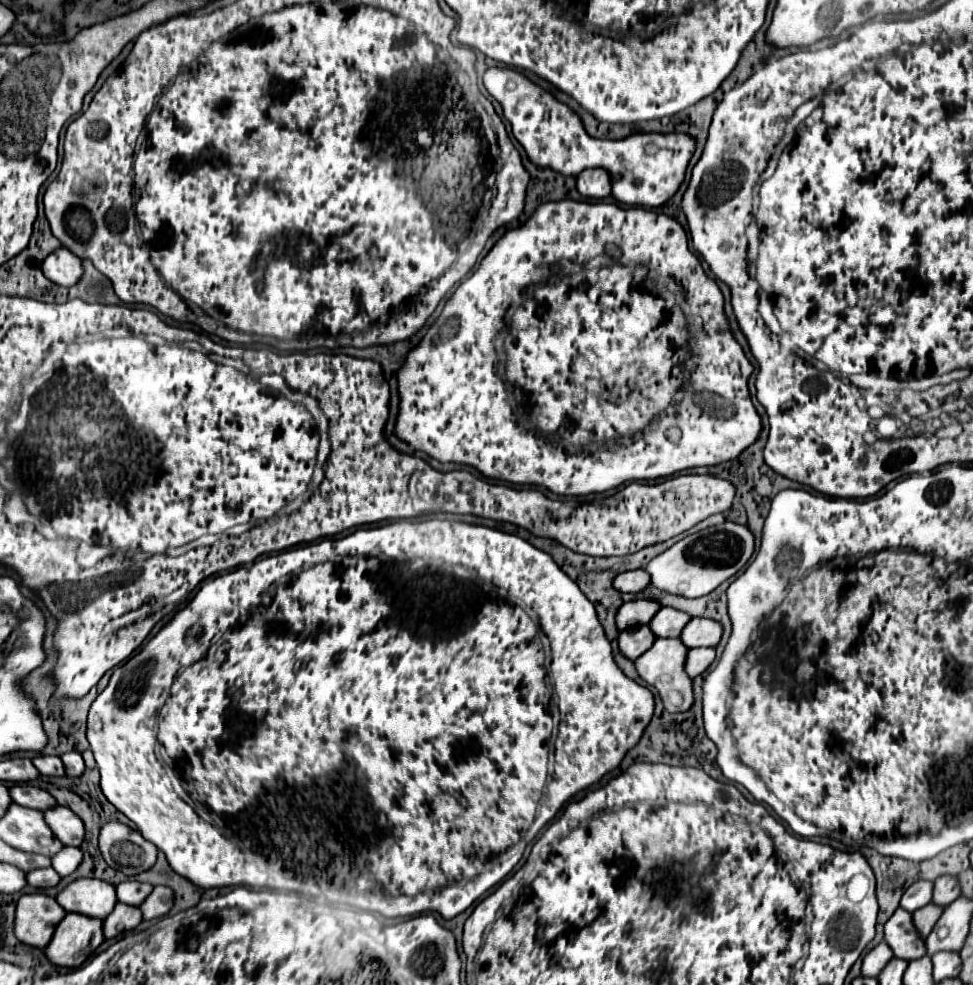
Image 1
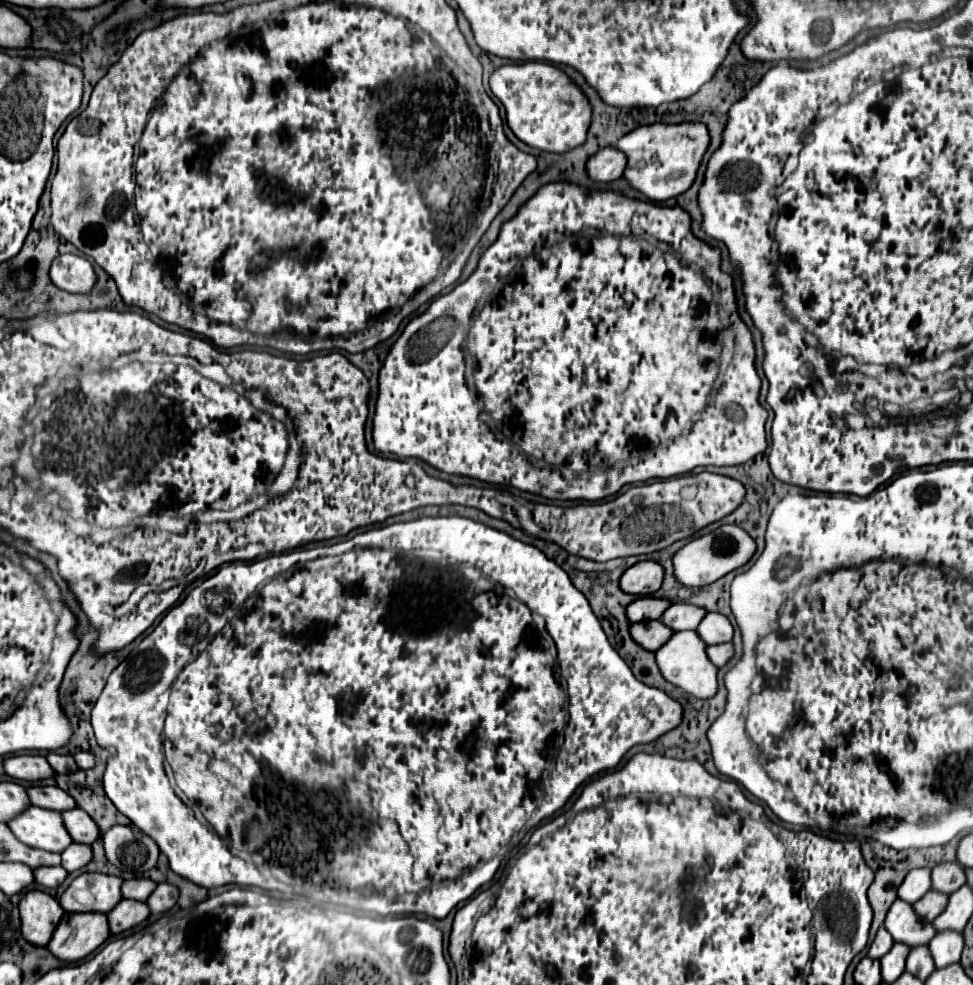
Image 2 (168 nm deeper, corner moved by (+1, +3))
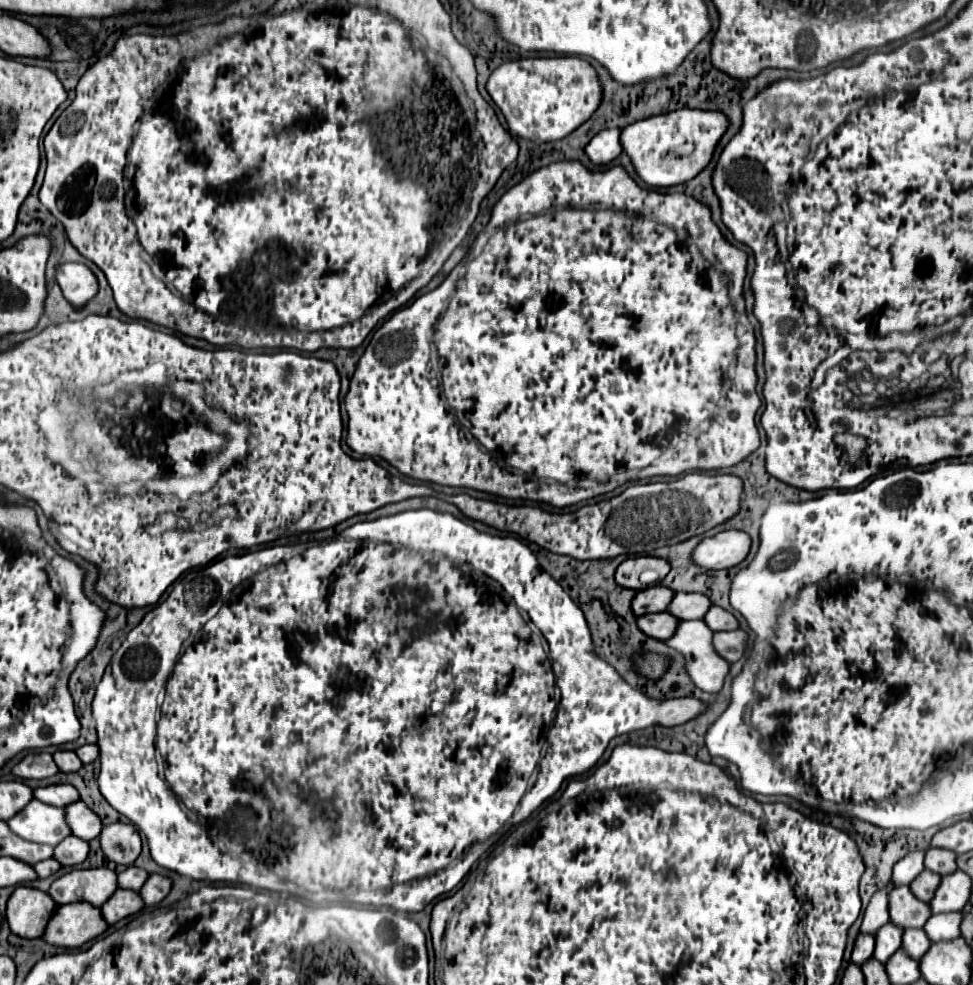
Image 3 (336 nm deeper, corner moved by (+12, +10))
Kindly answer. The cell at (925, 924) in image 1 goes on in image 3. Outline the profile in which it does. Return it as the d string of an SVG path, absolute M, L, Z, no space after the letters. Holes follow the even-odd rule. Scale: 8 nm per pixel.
M927 869L921 873L921 877L917 877L909 887L911 887L911 893L923 901L923 903L929 903L935 895L935 889L939 887L939 881L941 877L937 877L937 873L929 873Z

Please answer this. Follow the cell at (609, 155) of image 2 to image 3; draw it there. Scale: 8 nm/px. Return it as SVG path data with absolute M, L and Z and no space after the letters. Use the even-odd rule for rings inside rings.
M603 129L589 141L585 153L593 165L607 165L621 155L619 133L619 129Z

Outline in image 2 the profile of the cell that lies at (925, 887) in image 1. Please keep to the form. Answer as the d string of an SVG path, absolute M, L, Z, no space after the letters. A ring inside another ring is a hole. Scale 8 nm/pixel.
M916 868L916 870L908 872L908 876L904 878L904 882L902 882L900 890L898 890L898 898L902 898L904 902L914 904L914 902L920 900L930 888L932 888L930 870L928 870L928 868Z

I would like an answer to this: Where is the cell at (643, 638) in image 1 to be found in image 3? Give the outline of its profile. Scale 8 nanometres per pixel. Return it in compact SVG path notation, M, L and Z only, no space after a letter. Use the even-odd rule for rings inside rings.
M663 611L663 613L649 613L649 615L643 615L643 617L637 617L637 627L647 637L665 641L665 639L669 639L675 633L677 619L673 619L667 611Z

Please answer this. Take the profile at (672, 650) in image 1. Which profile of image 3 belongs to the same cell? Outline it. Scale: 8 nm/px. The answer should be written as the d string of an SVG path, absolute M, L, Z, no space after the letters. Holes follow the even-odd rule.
M681 621L675 635L665 641L685 659L685 669L693 685L707 693L719 693L729 663L721 659L711 645L713 631L703 621Z

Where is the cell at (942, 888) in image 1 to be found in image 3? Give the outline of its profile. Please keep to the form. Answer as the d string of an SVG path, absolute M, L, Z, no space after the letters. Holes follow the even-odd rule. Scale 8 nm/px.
M931 847L927 853L925 853L925 869L945 877L945 875L951 875L957 871L957 865L955 865L955 859L957 855L949 849L937 849L937 847Z

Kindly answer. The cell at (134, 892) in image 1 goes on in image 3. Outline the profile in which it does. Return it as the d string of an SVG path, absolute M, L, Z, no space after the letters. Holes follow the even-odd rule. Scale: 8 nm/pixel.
M131 865L131 867L127 867L125 871L121 871L121 873L117 875L117 883L119 883L121 889L139 891L139 889L143 887L143 883L147 881L147 877L149 877L147 871L143 871L143 869Z

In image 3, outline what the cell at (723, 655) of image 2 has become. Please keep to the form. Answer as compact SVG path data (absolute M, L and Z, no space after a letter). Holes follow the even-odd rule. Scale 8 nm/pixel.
M741 629L721 631L721 633L713 633L713 647L725 661L733 663L743 655L745 639L747 639L747 635Z

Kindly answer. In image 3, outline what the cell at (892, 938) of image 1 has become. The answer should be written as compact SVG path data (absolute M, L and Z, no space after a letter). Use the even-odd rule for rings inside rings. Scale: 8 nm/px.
M895 887L893 891L889 891L887 899L889 899L889 917L893 925L901 929L909 929L909 927L919 929L925 925L925 921L931 915L929 905L917 901L917 897L913 897L909 887Z

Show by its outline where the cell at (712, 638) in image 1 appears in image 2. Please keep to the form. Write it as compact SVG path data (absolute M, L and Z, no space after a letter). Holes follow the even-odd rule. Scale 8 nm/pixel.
M708 612L708 616L700 622L696 632L710 646L730 642L732 636L734 636L734 628L732 628L730 620L724 614L718 614L718 612Z

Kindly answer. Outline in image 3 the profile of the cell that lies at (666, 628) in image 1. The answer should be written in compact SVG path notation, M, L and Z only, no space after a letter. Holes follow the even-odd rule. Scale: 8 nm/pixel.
M675 593L673 601L667 607L667 613L677 619L701 619L709 607L711 601L701 593Z

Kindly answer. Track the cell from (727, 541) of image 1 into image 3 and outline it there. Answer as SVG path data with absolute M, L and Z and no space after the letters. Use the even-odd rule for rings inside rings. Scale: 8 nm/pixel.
M721 531L697 543L691 561L703 569L729 569L739 565L751 547L751 539L743 531Z

